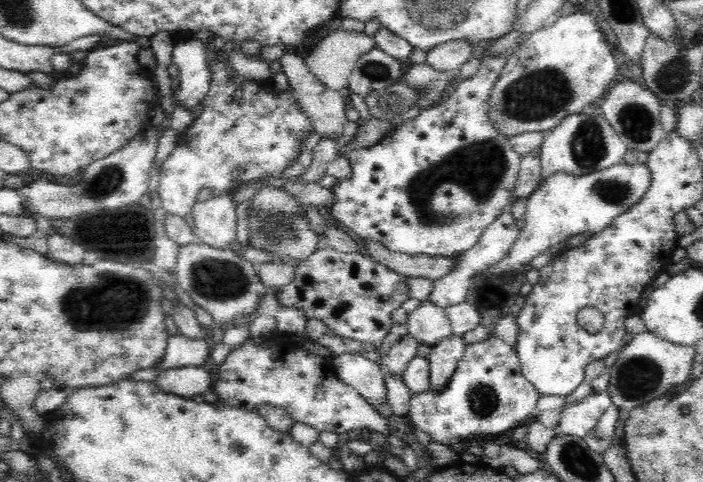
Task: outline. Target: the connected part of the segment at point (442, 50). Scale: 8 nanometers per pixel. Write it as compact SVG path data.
M448 40L426 53L426 63L436 71L454 72L462 68L472 56L471 44L467 40Z

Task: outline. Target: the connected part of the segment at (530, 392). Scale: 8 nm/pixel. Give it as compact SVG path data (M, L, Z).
M491 334L482 342L467 344L464 356L460 359L454 374L445 387L434 393L424 391L411 393L409 417L413 425L431 436L431 440L440 444L454 445L459 439L468 438L471 434L505 434L520 427L532 418L534 408L539 401L537 388L523 375L520 359L515 348L504 340Z

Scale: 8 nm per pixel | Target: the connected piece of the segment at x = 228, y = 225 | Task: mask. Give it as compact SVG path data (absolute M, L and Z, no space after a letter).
M230 195L213 196L204 202L197 202L191 215L198 242L230 249L236 238L236 208Z

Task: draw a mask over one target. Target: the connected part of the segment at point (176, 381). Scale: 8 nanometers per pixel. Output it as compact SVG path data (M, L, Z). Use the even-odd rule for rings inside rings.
M200 365L164 370L152 381L164 392L190 399L196 394L202 395L212 391L213 379L212 374Z

